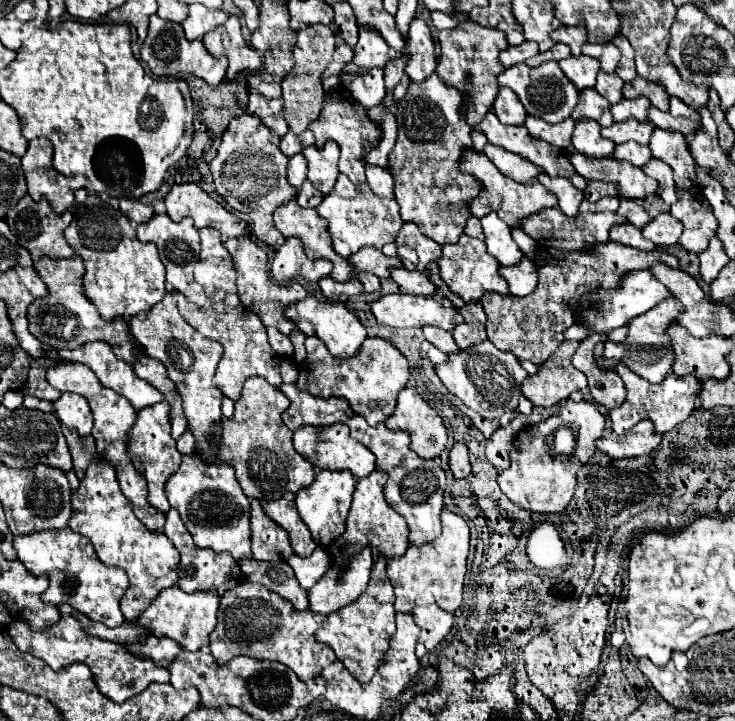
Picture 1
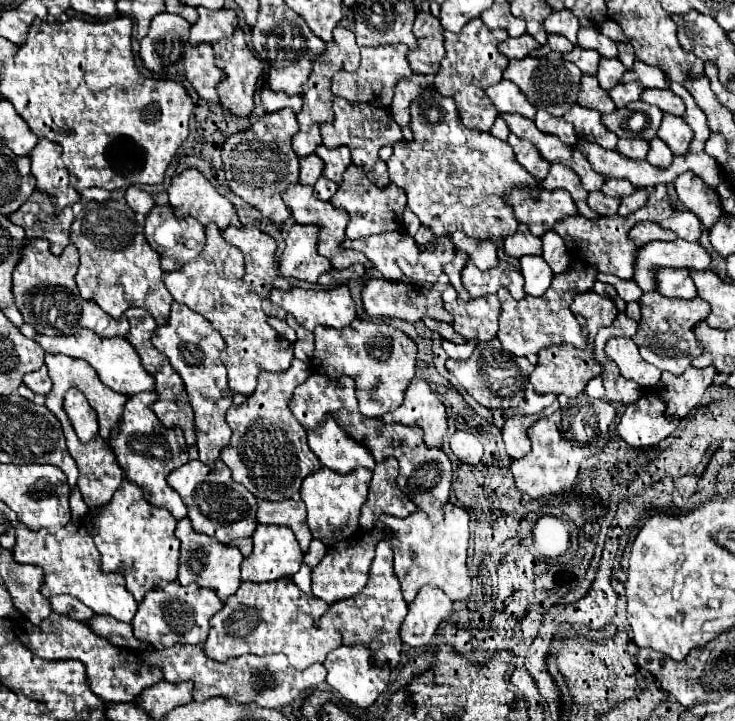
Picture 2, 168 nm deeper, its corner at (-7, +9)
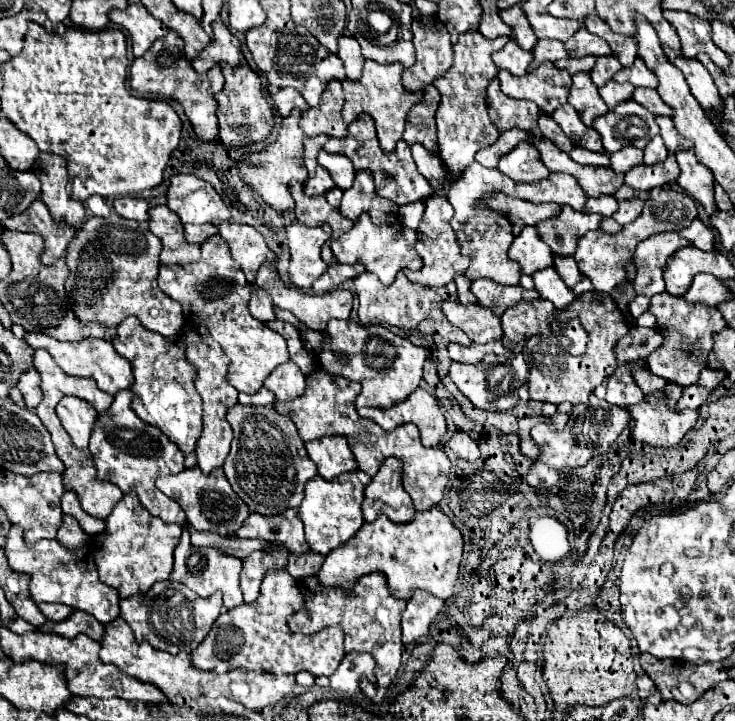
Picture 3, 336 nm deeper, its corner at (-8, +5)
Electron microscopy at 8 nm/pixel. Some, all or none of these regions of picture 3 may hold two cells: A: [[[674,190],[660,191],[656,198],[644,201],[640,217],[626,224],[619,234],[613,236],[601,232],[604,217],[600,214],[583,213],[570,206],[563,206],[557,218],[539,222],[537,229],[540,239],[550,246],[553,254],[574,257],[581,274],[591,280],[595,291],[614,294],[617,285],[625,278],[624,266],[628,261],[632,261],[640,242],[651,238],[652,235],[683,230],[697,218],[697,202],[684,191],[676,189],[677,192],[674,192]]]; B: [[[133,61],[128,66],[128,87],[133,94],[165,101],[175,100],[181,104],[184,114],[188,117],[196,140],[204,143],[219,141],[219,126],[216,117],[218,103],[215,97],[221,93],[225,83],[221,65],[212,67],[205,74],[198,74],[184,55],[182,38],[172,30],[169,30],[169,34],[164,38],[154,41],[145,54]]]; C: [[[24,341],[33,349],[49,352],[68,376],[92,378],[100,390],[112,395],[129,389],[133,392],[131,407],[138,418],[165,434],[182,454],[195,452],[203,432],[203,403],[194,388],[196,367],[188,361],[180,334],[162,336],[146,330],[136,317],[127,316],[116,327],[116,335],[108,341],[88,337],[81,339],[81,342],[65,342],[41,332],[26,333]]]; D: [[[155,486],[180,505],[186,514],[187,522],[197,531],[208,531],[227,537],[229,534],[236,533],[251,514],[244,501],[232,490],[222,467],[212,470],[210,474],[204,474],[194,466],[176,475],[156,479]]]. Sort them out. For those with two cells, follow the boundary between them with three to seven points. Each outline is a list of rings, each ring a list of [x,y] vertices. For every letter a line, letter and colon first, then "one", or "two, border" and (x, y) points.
A: two, border (600, 229), (589, 230), (576, 243), (574, 256)
B: one
C: two, border (110, 340), (115, 350), (131, 366), (133, 380), (129, 388)
D: one

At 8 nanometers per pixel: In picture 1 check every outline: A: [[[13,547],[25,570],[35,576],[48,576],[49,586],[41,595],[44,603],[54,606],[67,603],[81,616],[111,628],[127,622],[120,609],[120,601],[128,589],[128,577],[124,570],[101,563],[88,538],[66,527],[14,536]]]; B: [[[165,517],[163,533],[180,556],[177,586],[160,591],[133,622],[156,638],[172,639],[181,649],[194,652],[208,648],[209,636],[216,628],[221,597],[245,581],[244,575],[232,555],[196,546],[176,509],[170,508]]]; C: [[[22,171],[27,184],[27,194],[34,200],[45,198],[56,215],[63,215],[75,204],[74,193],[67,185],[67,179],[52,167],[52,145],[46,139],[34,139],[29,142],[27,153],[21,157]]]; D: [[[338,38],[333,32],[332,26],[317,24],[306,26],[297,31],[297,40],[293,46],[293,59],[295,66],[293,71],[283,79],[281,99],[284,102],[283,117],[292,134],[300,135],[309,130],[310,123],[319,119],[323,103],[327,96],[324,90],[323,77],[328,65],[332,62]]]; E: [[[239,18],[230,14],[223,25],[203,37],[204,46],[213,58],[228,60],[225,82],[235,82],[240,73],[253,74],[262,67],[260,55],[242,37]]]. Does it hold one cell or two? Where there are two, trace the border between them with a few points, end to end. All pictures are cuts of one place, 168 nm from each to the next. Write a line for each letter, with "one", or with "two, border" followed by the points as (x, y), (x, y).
A: one
B: two, border (176, 586), (186, 592), (213, 589), (220, 597)
C: one
D: one
E: one

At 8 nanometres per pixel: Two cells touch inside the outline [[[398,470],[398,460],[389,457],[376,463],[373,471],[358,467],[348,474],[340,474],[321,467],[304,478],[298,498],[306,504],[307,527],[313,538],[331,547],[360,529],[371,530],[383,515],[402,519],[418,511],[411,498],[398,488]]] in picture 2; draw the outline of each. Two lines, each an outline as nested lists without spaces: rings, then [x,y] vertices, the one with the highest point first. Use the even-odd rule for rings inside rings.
[[[386,458],[376,463],[369,484],[368,498],[360,512],[360,529],[371,530],[383,515],[394,518],[407,518],[418,511],[411,498],[398,488],[398,460]]]
[[[321,467],[303,479],[298,498],[306,504],[307,527],[314,539],[331,547],[360,530],[358,521],[362,506],[368,498],[371,479],[372,471],[364,467],[358,467],[348,474]]]

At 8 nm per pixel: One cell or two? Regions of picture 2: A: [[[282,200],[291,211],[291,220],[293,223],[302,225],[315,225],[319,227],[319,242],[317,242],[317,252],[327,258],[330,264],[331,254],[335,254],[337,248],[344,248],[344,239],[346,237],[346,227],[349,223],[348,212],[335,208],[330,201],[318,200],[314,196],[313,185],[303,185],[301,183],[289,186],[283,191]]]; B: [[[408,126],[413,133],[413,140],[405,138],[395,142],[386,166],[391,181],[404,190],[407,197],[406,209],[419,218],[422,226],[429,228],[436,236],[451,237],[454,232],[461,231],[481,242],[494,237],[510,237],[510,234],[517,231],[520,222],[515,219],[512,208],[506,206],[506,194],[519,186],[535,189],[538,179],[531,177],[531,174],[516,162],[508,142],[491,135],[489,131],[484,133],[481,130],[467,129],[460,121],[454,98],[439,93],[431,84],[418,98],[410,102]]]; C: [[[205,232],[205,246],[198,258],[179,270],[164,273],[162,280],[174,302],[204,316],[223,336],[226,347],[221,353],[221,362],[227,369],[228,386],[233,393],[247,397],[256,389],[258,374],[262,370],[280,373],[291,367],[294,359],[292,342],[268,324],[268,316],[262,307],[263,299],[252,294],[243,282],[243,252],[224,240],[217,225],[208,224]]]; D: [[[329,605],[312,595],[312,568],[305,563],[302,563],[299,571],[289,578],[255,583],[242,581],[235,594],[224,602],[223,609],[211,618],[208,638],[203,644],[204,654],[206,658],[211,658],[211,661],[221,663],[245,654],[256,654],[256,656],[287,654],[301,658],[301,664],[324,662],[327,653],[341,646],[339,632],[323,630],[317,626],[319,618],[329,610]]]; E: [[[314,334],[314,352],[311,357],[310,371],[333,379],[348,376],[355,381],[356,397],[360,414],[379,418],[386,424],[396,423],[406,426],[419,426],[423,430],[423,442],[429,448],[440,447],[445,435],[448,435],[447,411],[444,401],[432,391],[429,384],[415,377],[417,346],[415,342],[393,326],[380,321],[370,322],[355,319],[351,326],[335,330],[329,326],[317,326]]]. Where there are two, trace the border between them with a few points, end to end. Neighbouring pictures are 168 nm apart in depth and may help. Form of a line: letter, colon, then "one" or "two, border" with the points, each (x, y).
A: one
B: one
C: one
D: two, border (290, 577), (300, 589), (311, 595)
E: two, border (414, 376), (404, 390), (402, 401), (395, 409), (383, 413), (380, 416), (381, 418)

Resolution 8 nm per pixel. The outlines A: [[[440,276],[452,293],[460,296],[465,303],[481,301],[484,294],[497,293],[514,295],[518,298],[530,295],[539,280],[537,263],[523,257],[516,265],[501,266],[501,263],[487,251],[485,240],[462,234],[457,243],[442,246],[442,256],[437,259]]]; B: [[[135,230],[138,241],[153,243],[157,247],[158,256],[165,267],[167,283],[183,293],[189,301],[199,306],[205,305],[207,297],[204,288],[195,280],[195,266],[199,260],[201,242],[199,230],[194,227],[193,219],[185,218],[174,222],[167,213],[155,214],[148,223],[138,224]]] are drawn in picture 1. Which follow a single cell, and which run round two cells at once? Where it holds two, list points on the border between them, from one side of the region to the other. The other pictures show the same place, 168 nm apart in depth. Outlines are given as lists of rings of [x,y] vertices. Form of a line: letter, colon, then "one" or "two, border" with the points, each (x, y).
A: two, border (500, 265), (498, 271), (506, 281), (511, 293)
B: one

